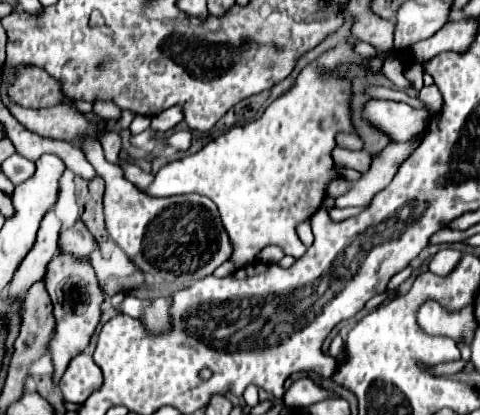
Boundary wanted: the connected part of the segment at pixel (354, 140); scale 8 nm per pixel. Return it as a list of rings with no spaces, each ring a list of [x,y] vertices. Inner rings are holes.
[[[339,133],[337,135],[337,145],[343,147],[343,149],[359,151],[359,149],[363,149],[363,139],[357,137],[355,133]]]

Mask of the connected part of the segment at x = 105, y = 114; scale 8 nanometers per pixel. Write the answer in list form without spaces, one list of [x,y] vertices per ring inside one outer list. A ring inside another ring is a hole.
[[[98,101],[92,109],[98,116],[104,119],[114,119],[118,123],[122,110],[112,101]]]

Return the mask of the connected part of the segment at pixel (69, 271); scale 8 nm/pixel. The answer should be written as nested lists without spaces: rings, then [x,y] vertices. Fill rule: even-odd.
[[[69,255],[53,257],[51,263],[47,265],[45,277],[47,277],[45,279],[47,291],[49,291],[53,307],[55,307],[55,319],[57,319],[55,337],[49,347],[51,347],[51,355],[53,355],[53,363],[55,363],[55,381],[59,383],[69,361],[87,349],[87,345],[101,321],[101,305],[105,301],[105,293],[93,273],[93,267],[89,267],[89,263],[85,263],[85,261],[77,261]]]

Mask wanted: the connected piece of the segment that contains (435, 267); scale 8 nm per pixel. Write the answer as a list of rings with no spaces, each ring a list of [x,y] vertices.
[[[443,249],[439,251],[431,261],[429,261],[429,271],[431,273],[437,273],[437,275],[449,275],[457,263],[457,259],[461,259],[461,251],[455,251],[455,249]]]

